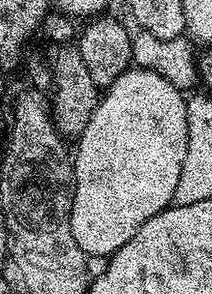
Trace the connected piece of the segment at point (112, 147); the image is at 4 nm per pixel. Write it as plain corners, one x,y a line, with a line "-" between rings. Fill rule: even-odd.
131,68
126,70
120,77
115,78
111,86
105,87
104,93
99,97
98,106
92,112
92,120
88,120
88,128
76,139
76,146
72,154
74,164
74,199
72,200
72,236
76,236
76,244
91,259
102,258
109,259
110,255
115,254
136,232
140,232
142,225
152,216
156,216
160,211
165,210
167,206
174,202
174,193
176,192
176,180
180,180
180,168
184,168
184,152
188,152
188,116
186,115
186,98
183,91
177,90
168,80
148,69

